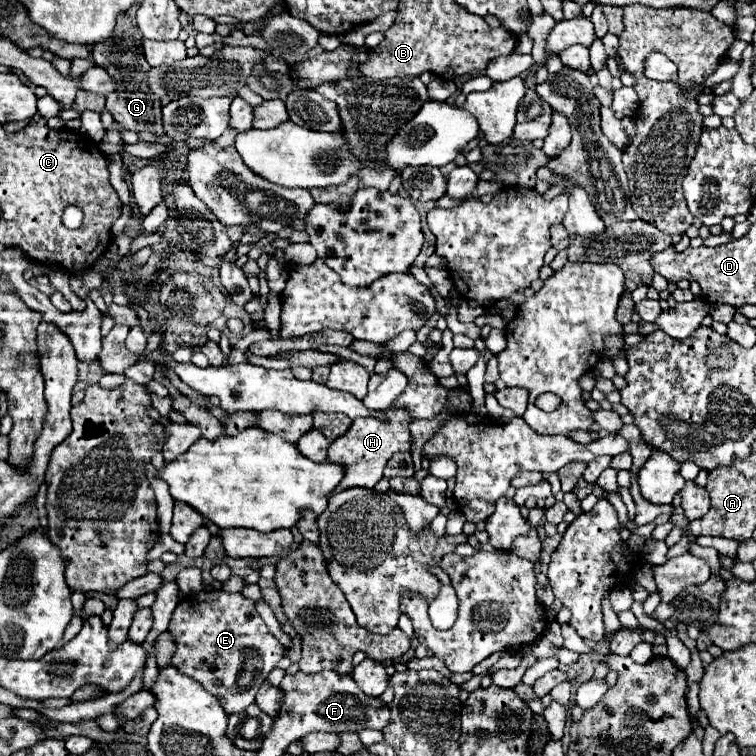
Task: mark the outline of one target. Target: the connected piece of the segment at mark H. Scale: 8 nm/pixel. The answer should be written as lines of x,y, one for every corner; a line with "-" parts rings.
391,406
383,412
387,414
387,420
379,420
377,416
355,418
351,428
347,430
347,434
343,434
335,442
331,442
329,460
335,464
345,464
345,468
347,468
337,490
347,490
347,488
355,488
355,486
373,488
383,478
383,468
393,454
411,452
411,448
413,448
411,432
409,432
409,426
413,422
411,414
407,414
407,410
395,410
395,406

